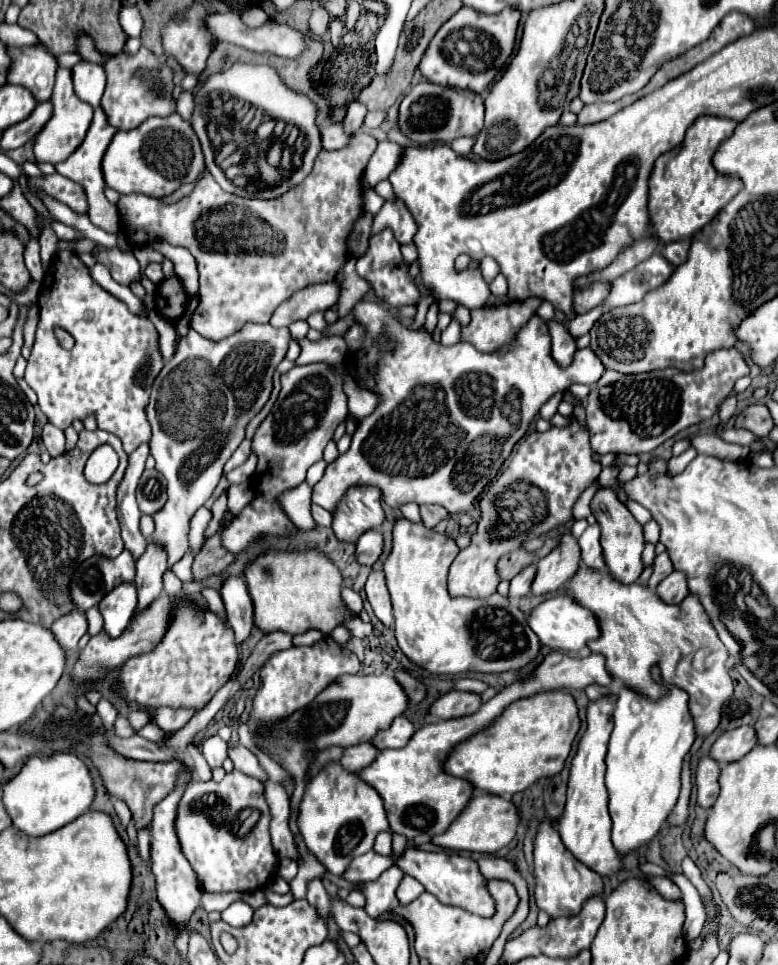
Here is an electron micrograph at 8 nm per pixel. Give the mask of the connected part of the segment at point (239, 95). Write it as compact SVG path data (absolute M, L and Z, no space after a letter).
M238 61L238 63L234 63L232 67L228 67L228 69L224 69L224 71L218 71L218 73L212 73L212 75L206 77L206 81L202 83L202 87L200 87L198 93L194 95L194 113L192 113L192 127L194 127L196 135L200 137L206 167L208 167L210 175L216 179L216 183L218 183L226 193L238 195L238 187L234 187L234 185L226 179L226 175L222 173L222 169L214 163L214 161L216 161L215 150L212 149L212 142L208 137L206 129L209 121L208 115L211 108L210 93L212 93L212 91L216 91L216 93L230 93L232 97L236 97L236 99L240 99L240 101L244 101L244 103L250 103L250 105L262 109L264 113L268 113L268 115L274 117L274 119L282 119L282 121L286 121L286 123L296 123L296 125L304 131L307 147L303 154L302 167L296 169L290 179L282 181L277 187L264 190L263 195L266 199L278 197L286 193L290 187L302 183L302 181L310 175L310 171L312 171L314 165L314 159L316 159L316 155L322 151L322 137L320 137L320 129L318 129L318 125L316 125L318 105L314 105L314 101L310 101L310 97L306 97L304 93L298 93L298 91L294 91L294 89L288 89L288 87L280 81L280 77L278 77L278 73L276 73L274 67L270 67L270 65L240 63L240 61Z

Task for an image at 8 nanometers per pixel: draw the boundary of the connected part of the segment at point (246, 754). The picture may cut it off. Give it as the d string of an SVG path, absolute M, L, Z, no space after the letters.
M242 745L228 747L228 757L234 761L234 767L238 767L240 771L244 771L244 773L260 779L260 781L266 781L266 773L262 771L256 755L250 753L246 747L242 747Z

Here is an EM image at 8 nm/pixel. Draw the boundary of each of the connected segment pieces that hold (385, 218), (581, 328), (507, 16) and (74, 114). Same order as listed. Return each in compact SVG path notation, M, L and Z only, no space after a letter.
M400 197L388 199L382 205L382 209L376 213L371 237L378 234L382 227L390 227L396 233L396 239L402 245L412 243L414 233L418 231L418 225L416 225L414 217L410 217L410 209L406 209L406 205L402 205Z
M600 305L600 307L596 307L594 311L588 311L588 313L584 313L584 315L572 317L572 319L568 321L568 331L570 331L570 335L572 335L572 337L586 335L586 333L592 329L592 325L602 317L602 313L604 313L604 309L602 309L602 305Z
M462 7L440 27L440 31L430 41L420 61L420 73L432 83L464 87L484 93L488 85L494 81L494 77L504 69L508 57L514 51L518 23L520 23L518 9L504 9L502 13L486 15L478 13L476 9Z
M58 68L54 93L50 99L54 103L54 115L44 125L44 129L36 135L34 155L40 163L56 165L56 163L66 161L66 157L70 157L70 153L74 153L74 149L78 149L78 145L82 145L82 137L86 137L86 129L90 129L94 109L76 97L72 82L72 71L68 68Z

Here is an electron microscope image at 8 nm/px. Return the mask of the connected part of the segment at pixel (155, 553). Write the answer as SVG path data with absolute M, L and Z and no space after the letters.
M154 541L148 543L146 553L136 563L136 587L138 587L138 611L146 609L162 593L162 575L166 571L166 553Z

